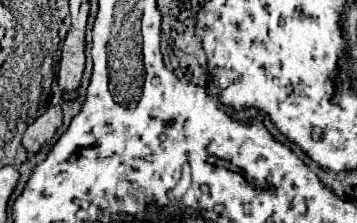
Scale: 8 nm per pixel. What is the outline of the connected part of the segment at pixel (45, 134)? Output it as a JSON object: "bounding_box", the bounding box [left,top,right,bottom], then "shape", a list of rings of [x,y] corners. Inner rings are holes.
{"bounding_box":[22,106,62,154],"shape":[[[60,106],[48,108],[42,116],[38,116],[34,120],[34,124],[30,124],[26,128],[24,136],[22,136],[22,146],[26,148],[26,152],[28,154],[40,152],[40,148],[54,138],[54,134],[56,134],[60,124],[62,124],[62,110],[60,110]]]}

